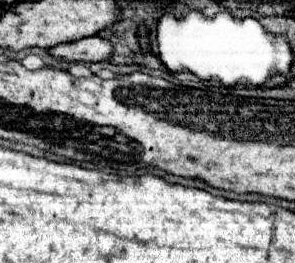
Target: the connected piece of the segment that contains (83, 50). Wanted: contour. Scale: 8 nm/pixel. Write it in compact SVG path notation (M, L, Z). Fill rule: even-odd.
M93 35L91 39L79 39L75 43L63 43L59 47L51 47L47 49L49 55L53 55L55 59L67 61L67 63L77 63L77 61L107 61L107 57L111 57L113 45L97 35Z

